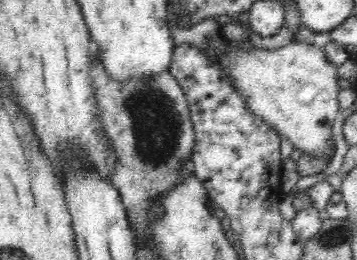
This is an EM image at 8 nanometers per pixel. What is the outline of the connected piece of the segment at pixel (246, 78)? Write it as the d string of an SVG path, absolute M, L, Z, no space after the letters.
M222 32L219 33L218 41L224 43L223 50L220 52L203 50L203 52L208 55L207 58L216 58L226 66L225 71L229 71L233 87L241 93L241 98L245 99L247 107L253 111L253 114L271 125L279 135L289 139L294 148L299 148L311 157L318 157L329 151L335 152L335 147L329 147L329 144L332 142L332 126L339 110L337 98L341 86L337 74L338 67L326 58L324 48L297 40L278 49L259 49L253 46L251 50L231 50L230 41L222 36Z

